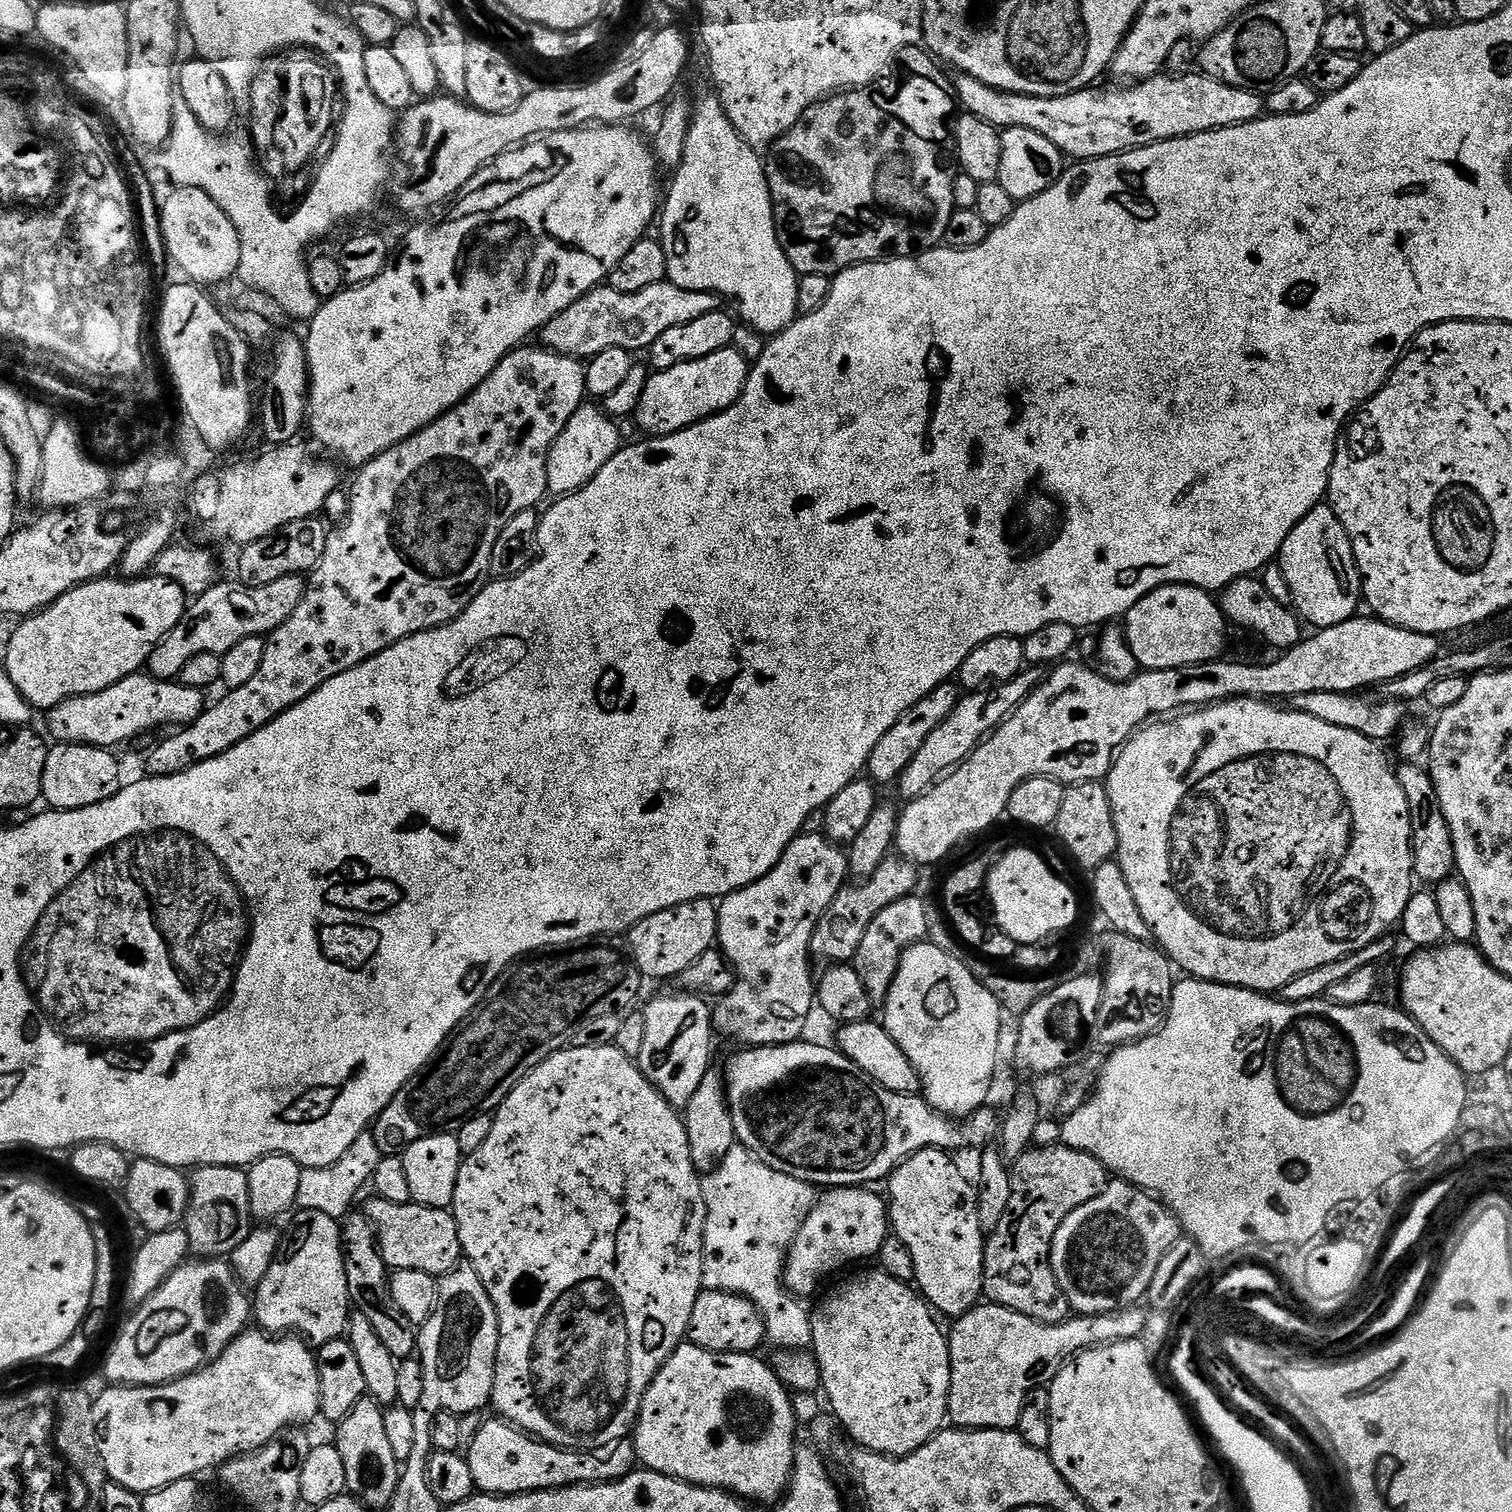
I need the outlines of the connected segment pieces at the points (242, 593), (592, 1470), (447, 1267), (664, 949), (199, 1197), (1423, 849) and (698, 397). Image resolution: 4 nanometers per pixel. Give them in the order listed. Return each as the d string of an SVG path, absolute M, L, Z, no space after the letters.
M304 576L278 578L278 582L257 588L249 588L239 582L215 584L206 590L206 594L195 597L185 607L178 626L174 626L168 637L160 641L148 655L147 671L157 680L176 680L182 666L186 666L186 662L198 654L218 654L222 657L238 646L242 638L267 637L278 630L278 626L282 626L282 622L286 622L294 610L298 610L298 602L302 602L305 587Z
M491 1418L476 1433L471 1433L470 1443L466 1448L466 1459L468 1465L470 1466L470 1474L474 1474L474 1482L476 1483L477 1489L481 1493L487 1494L489 1496L521 1496L524 1492L545 1492L551 1488L567 1488L573 1484L609 1484L615 1480L621 1480L624 1476L629 1476L631 1472L637 1467L638 1461L636 1459L636 1446L631 1439L625 1438L619 1440L618 1442L610 1442L610 1446L602 1446L597 1448L594 1452L582 1452L579 1450L573 1450L570 1448L555 1448L552 1444L547 1444L545 1440L538 1440L535 1436L529 1436L528 1433L520 1431L518 1428L512 1427L511 1424L505 1422L500 1418Z
M372 1198L362 1208L376 1229L380 1253L389 1270L422 1270L434 1277L452 1272L462 1260L456 1219L447 1208L431 1208L421 1204L395 1204Z
M711 899L692 900L689 904L679 904L642 918L626 933L626 944L630 949L632 961L638 966L641 977L652 980L678 978L682 970L694 966L706 950L717 943L718 908Z
M197 1167L190 1176L192 1197L184 1215L191 1255L196 1258L228 1258L252 1233L254 1217L250 1210L250 1186L244 1168Z
M1404 762L1398 768L1396 777L1406 793L1406 806L1410 806L1412 823L1412 871L1421 885L1437 886L1449 879L1456 872L1454 842L1450 838L1450 826L1446 826L1446 814L1442 814L1442 802L1434 790L1431 776L1419 763Z
M726 347L710 354L701 360L682 362L665 372L653 371L646 382L646 390L642 390L642 398L634 413L634 421L649 437L669 436L675 432L685 432L690 426L700 424L706 418L724 412L740 401L742 390L748 381L750 362L742 358L742 354L734 347Z

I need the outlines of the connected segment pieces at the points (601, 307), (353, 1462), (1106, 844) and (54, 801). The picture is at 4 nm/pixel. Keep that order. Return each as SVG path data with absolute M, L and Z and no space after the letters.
M667 282L646 286L646 290L638 290L638 294L622 294L613 288L601 286L578 298L578 302L562 310L562 314L550 318L550 322L540 329L538 340L547 351L563 356L591 358L611 348L636 354L639 348L640 351L647 350L654 338L666 334L670 326L686 326L686 322L694 322L694 318L721 311L721 308L721 297L712 292L682 290L682 286Z
M365 1398L346 1414L344 1420L335 1425L334 1443L346 1469L346 1489L356 1499L362 1501L370 1510L386 1510L398 1490L402 1462L394 1458L394 1449L386 1434L385 1409L377 1400Z
M1100 782L1065 787L1062 810L1058 810L1054 832L1060 835L1065 850L1076 859L1076 864L1080 868L1094 870L1107 860L1113 859L1118 846L1118 834L1114 826L1114 814L1107 787Z
M53 743L48 749L46 770L42 774L43 803L48 803L45 805L49 809L69 812L106 802L106 798L114 798L122 787L116 755L115 751L106 748Z

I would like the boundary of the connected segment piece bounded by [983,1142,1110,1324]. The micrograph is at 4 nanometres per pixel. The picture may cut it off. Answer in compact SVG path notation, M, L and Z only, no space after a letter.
M1064 1143L1050 1145L1048 1148L1031 1147L1011 1165L1012 1197L1006 1206L1006 1214L1002 1214L1002 1222L993 1232L987 1233L984 1246L984 1291L989 1301L1006 1310L1014 1310L1018 1314L1026 1314L1026 1318L1034 1318L1043 1324L1060 1324L1069 1319L1070 1309L1066 1294L1062 1294L1062 1286L1058 1286L1058 1278L1054 1278L1052 1269L1052 1243L1054 1234L1062 1222L1078 1206L1086 1206L1090 1198L1102 1194L1102 1190L1110 1182L1110 1173L1098 1158L1086 1154L1082 1150L1068 1148Z

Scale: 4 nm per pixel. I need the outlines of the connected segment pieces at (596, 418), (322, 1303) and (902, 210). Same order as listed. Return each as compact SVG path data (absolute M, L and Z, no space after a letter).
M585 402L581 404L578 411L572 415L570 422L558 434L558 438L552 444L548 455L546 466L546 478L548 479L548 490L553 497L559 498L577 492L582 486L586 486L614 458L614 454L622 447L620 441L620 428L615 419L604 411L603 407Z
M306 1209L297 1211L288 1222L266 1278L254 1290L255 1323L265 1333L295 1334L312 1346L341 1339L347 1333L352 1308L342 1262L341 1221Z
M913 46L901 50L898 68L901 68L904 73L901 74L900 85L893 90L892 96L887 96L884 92L872 92L876 90L871 87L837 92L827 100L822 100L812 108L807 108L804 117L781 140L771 145L772 157L767 157L766 171L768 189L772 195L772 213L776 215L776 233L790 266L794 266L794 270L800 276L822 274L834 278L838 273L845 272L846 269L853 268L856 264L867 264L873 260L886 260L901 256L915 256L944 244L946 226L950 222L952 213L957 209L954 202L954 140L950 135L950 121L953 119L952 111L957 111L958 104L950 91L950 80L944 77L943 70L945 69L923 47Z

